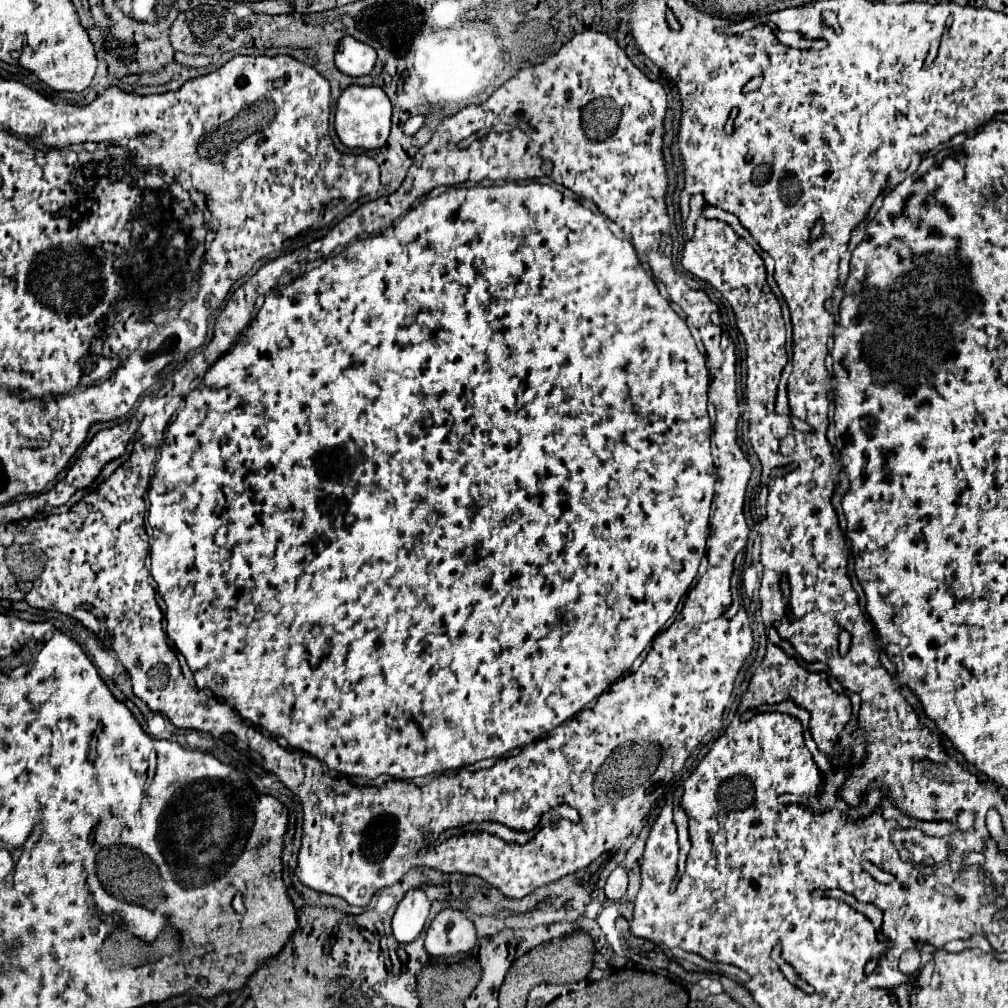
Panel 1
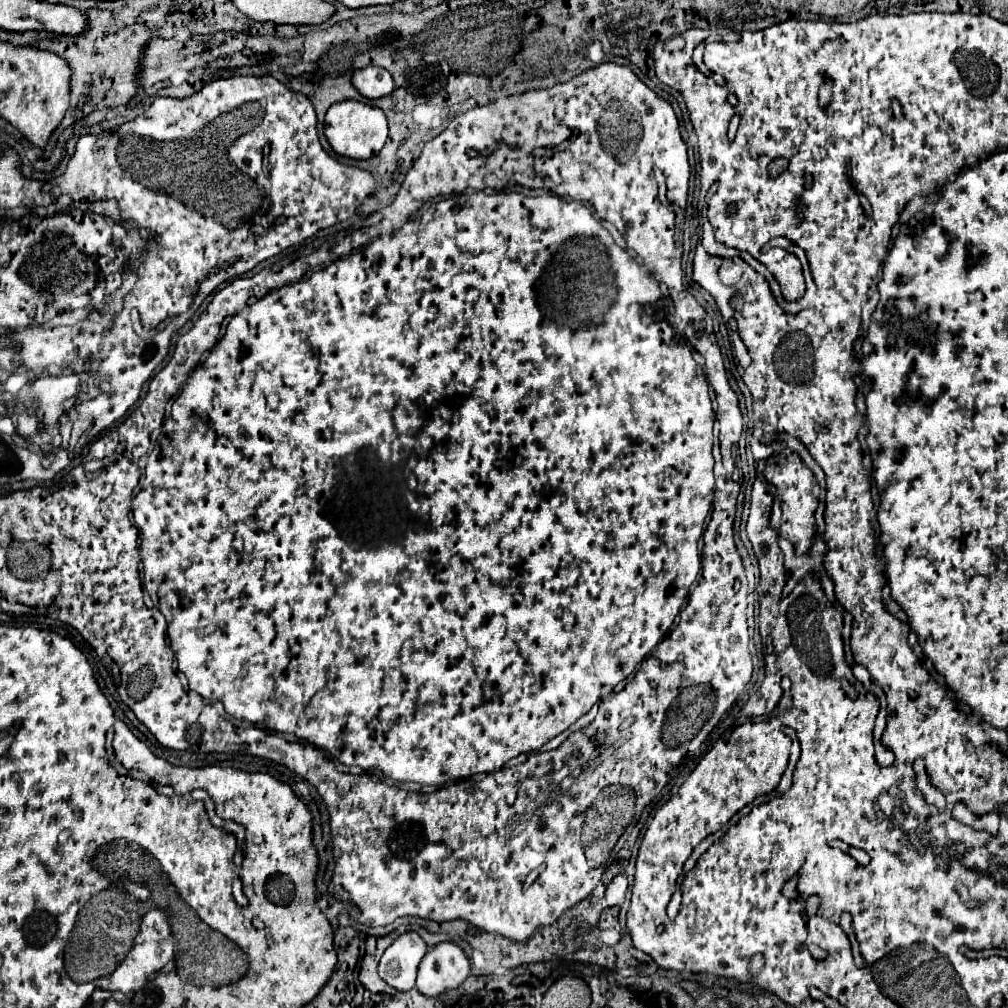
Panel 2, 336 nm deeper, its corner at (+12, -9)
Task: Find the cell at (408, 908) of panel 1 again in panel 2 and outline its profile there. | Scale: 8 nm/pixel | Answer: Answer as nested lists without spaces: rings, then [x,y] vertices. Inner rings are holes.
[[[406,931],[398,935],[380,959],[380,977],[398,991],[412,989],[416,981],[416,967],[426,951],[428,945],[416,931]]]

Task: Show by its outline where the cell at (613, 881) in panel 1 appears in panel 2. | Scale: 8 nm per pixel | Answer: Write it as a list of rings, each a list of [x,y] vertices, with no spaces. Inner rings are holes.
[[[616,875],[610,885],[606,887],[606,893],[604,893],[604,899],[608,903],[608,907],[612,905],[620,905],[624,901],[624,895],[626,895],[626,887],[628,887],[628,881],[624,875]]]

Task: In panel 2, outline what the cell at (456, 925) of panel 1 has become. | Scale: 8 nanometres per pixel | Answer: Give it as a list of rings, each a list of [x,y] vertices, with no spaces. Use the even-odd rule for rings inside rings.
[[[438,943],[420,961],[416,989],[426,997],[438,997],[458,987],[468,975],[470,961],[466,953],[454,943]]]

